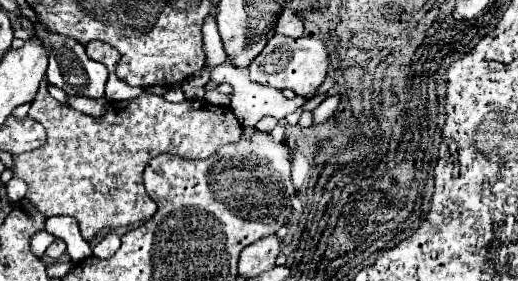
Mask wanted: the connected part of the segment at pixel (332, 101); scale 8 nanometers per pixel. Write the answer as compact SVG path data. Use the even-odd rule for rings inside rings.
M329 95L319 107L315 107L315 109L313 109L315 123L323 123L325 119L329 119L329 117L335 113L339 101L341 101L341 95Z

